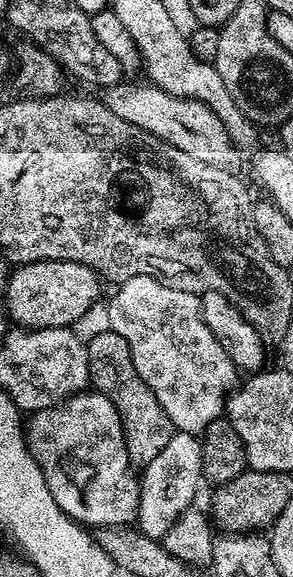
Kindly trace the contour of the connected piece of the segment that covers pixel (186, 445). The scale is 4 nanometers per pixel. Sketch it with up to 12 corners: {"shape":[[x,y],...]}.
{"shape":[[174,431],[140,473],[136,527],[160,541],[194,507],[201,441]]}

